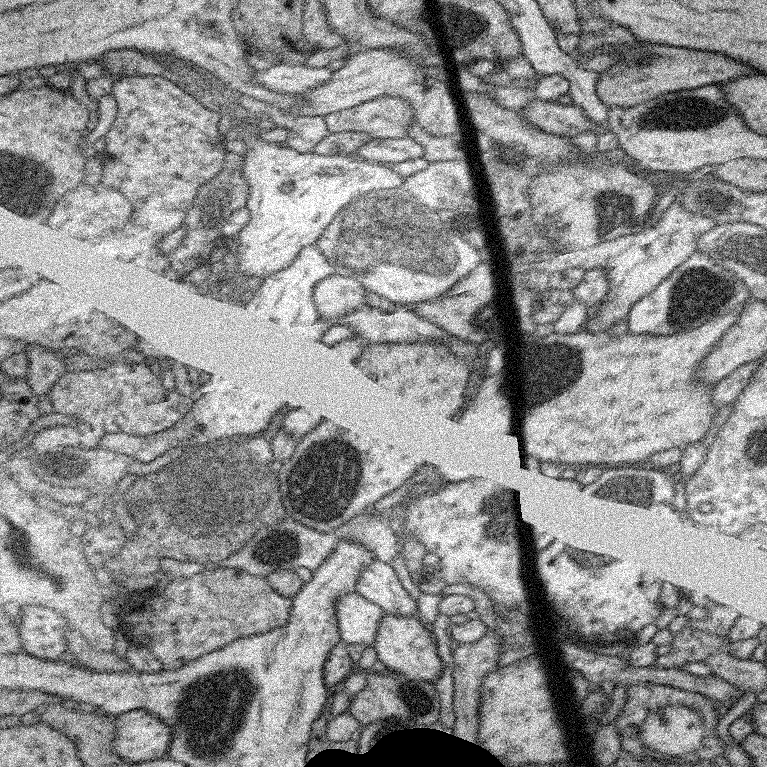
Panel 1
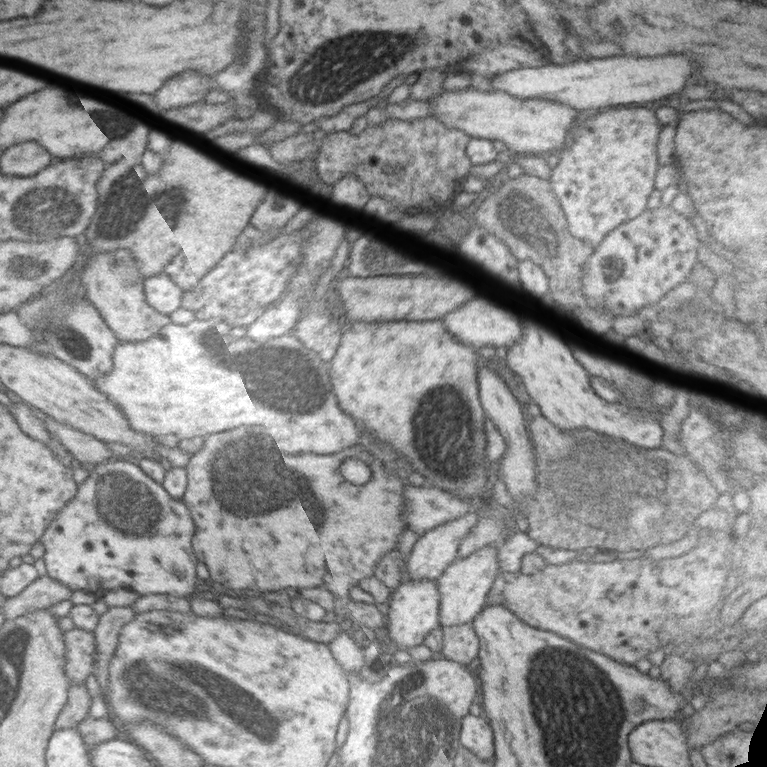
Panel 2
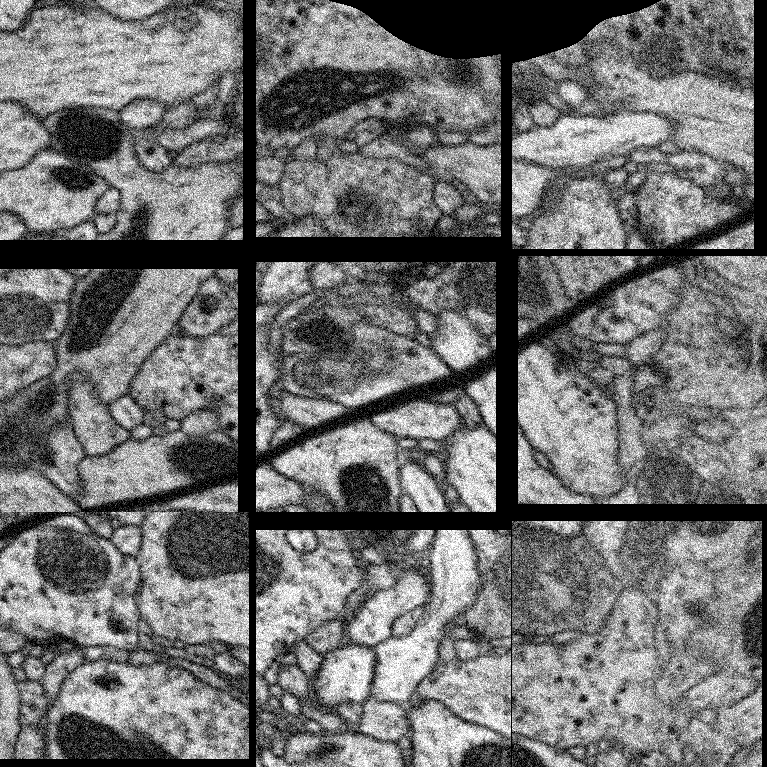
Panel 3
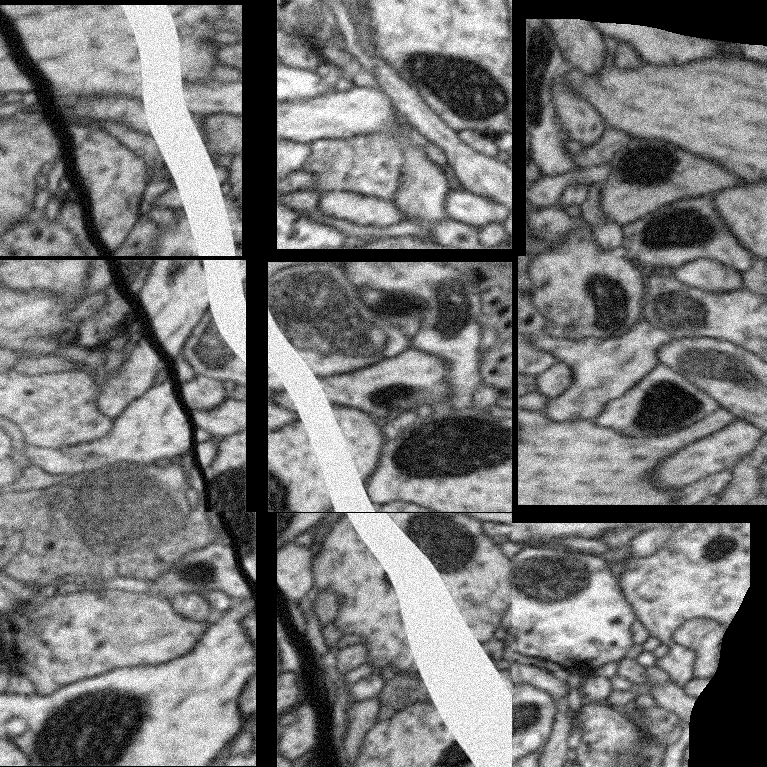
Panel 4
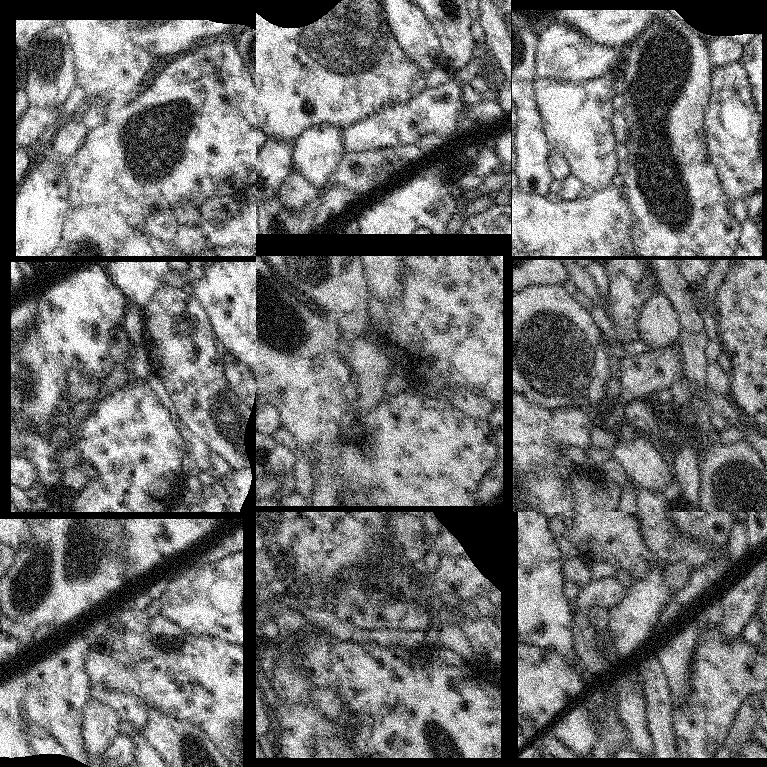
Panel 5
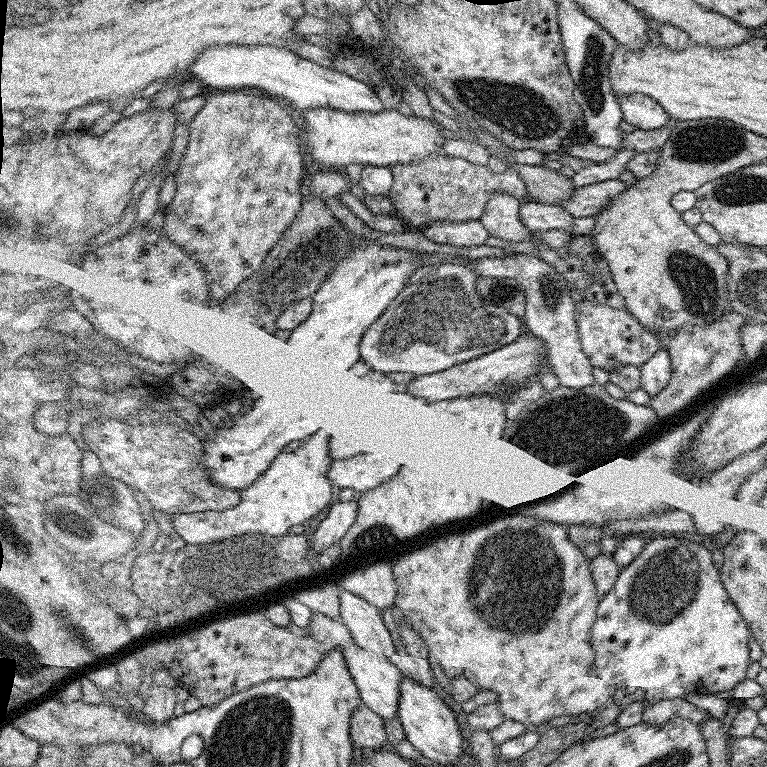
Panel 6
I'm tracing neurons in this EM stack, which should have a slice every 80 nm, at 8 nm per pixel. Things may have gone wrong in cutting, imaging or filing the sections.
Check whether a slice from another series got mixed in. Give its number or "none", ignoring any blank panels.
5

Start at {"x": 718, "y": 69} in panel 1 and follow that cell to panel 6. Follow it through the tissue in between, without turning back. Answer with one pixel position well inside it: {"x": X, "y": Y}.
{"x": 667, "y": 274}

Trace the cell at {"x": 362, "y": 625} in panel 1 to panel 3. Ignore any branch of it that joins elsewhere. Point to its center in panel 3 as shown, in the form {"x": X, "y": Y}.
{"x": 399, "y": 663}

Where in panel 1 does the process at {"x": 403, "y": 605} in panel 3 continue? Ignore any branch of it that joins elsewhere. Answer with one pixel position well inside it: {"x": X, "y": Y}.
{"x": 380, "y": 585}

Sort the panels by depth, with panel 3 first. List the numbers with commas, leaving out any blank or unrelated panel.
3, 2, 6, 4, 1

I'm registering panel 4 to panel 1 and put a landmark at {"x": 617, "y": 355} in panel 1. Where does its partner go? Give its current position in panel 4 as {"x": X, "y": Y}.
{"x": 575, "y": 440}

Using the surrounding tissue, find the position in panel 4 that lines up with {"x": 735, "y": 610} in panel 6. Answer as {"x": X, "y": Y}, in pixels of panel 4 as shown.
{"x": 629, "y": 603}

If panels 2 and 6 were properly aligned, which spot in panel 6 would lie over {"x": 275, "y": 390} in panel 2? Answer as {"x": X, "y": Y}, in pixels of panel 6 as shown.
{"x": 555, "y": 440}

